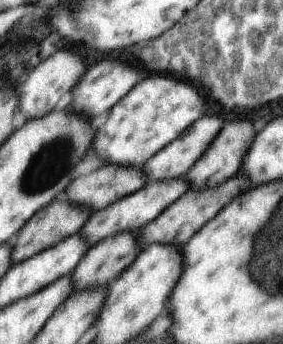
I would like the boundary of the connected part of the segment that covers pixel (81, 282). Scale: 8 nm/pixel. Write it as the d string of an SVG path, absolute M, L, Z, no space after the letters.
M133 232L116 233L99 241L77 264L73 281L77 289L109 285L127 269L143 251Z

